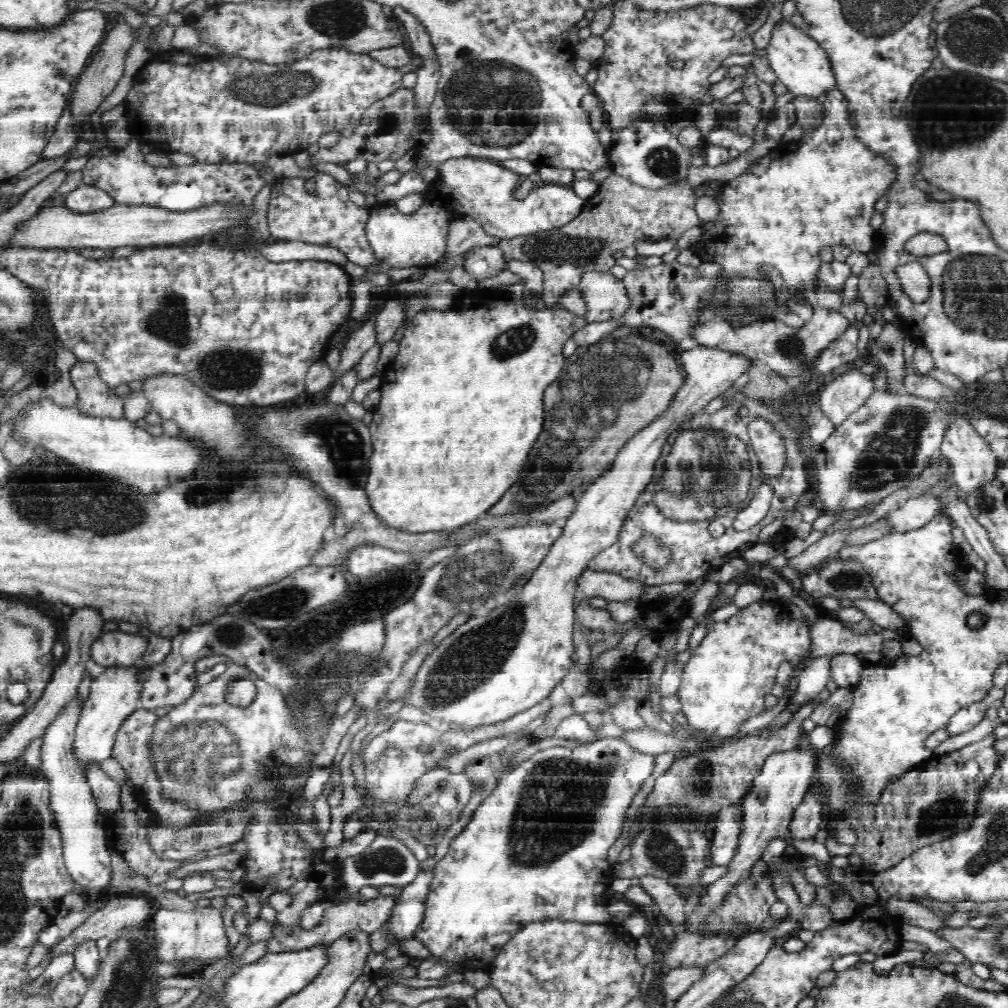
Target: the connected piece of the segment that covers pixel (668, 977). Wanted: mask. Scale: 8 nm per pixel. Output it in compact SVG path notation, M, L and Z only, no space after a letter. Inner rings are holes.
M686 966L668 970L663 975L662 983L658 986L661 989L661 1000L678 1000L703 974L706 966Z

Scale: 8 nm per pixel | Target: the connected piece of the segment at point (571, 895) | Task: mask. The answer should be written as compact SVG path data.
M606 738L588 742L577 748L570 749L564 747L548 748L532 754L528 760L518 764L512 772L508 772L500 784L491 793L487 794L480 806L471 817L470 823L452 839L445 856L439 860L434 868L433 877L428 896L425 898L425 916L421 919L417 931L413 933L413 938L426 945L426 948L433 956L440 959L452 961L459 964L464 969L482 970L489 972L491 962L498 956L500 949L517 933L531 922L541 920L558 919L566 921L584 922L584 924L594 924L594 922L608 922L610 913L606 904L606 892L610 890L610 876L608 870L614 870L614 866L608 864L606 856L610 846L620 838L622 826L626 819L626 812L630 807L634 795L643 788L651 779L655 767L655 757L642 754L638 750L630 747L630 743L622 741L622 738Z

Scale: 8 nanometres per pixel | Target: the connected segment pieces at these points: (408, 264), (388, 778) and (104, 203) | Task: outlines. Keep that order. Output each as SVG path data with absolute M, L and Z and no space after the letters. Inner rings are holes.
M451 158L441 161L436 168L439 177L428 183L424 202L415 212L403 214L394 204L388 203L370 206L364 234L374 257L382 262L374 268L383 267L386 271L434 268L440 261L446 261L448 226L466 216L480 222L484 232L509 238L563 227L584 212L586 200L580 198L572 186L561 182L540 183L527 196L516 196L523 177L494 160Z
M549 697L544 698L528 708L527 711L519 712L518 715L512 716L504 723L491 724L488 727L475 728L474 730L448 730L436 729L430 724L422 721L414 723L405 720L398 720L392 726L378 734L370 740L369 744L364 748L364 765L367 776L367 791L372 798L378 799L386 803L397 803L398 800L406 800L407 796L414 788L414 782L426 774L428 770L440 768L437 761L446 759L458 752L467 750L479 742L503 737L513 732L524 729L532 720L538 718L540 714L546 714L552 708L552 700ZM423 746L431 746L433 750L424 754L420 752Z
M80 185L64 197L65 206L77 213L98 212L115 205L104 190L92 185Z

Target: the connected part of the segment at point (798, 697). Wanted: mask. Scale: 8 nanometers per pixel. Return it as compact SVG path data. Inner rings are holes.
M826 655L812 659L798 674L798 685L792 696L792 703L799 708L807 702L817 699L818 694L826 688L826 682L830 680L830 662L832 655Z

